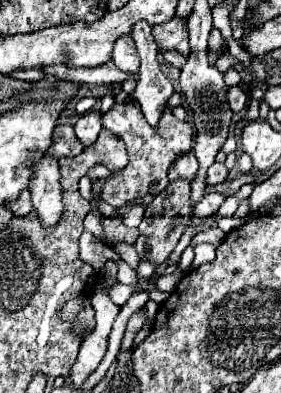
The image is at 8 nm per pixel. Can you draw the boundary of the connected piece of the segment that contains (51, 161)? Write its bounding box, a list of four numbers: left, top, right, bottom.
[29,158,63,230]

